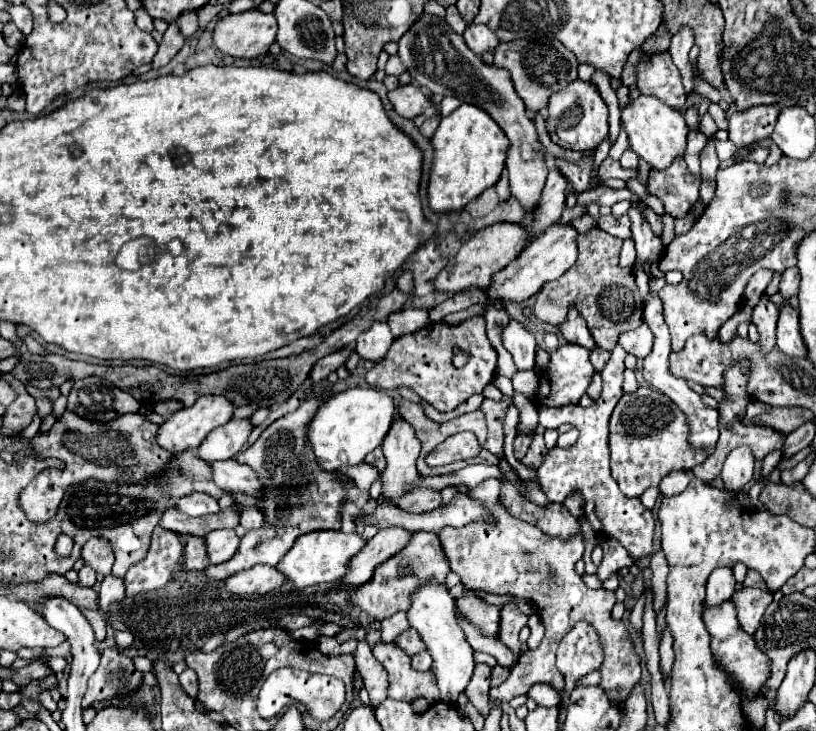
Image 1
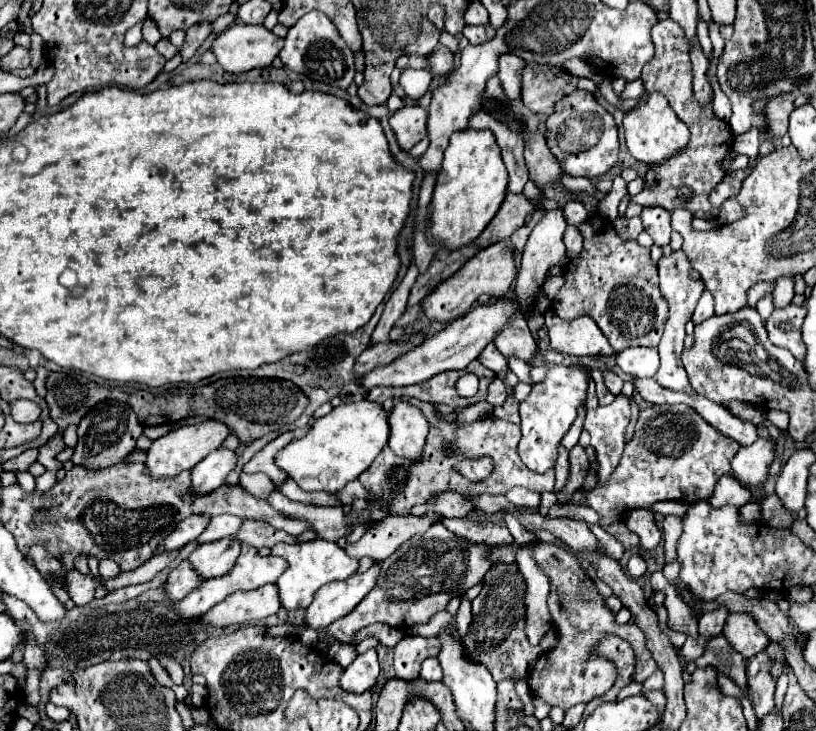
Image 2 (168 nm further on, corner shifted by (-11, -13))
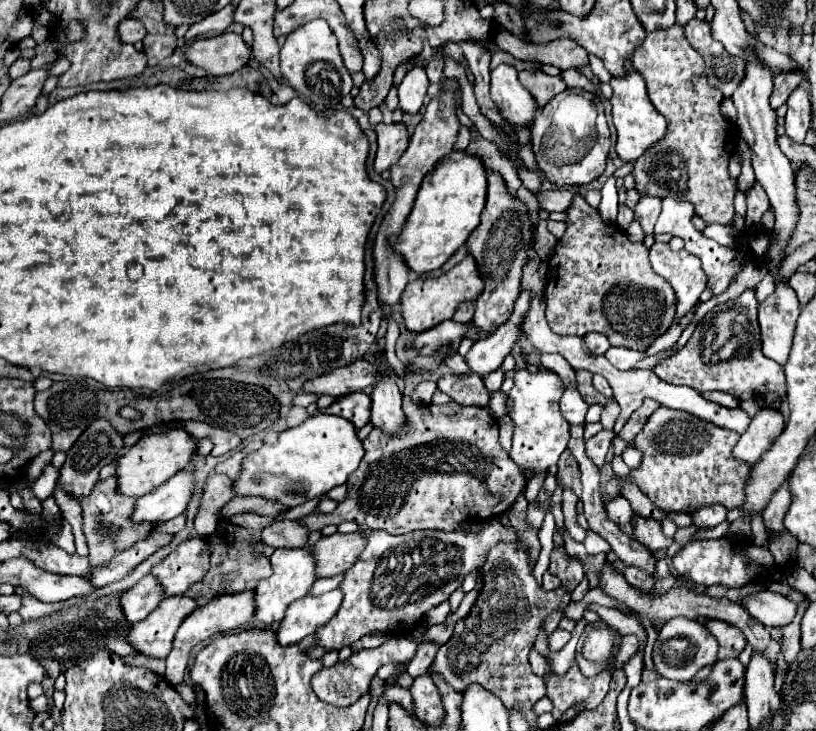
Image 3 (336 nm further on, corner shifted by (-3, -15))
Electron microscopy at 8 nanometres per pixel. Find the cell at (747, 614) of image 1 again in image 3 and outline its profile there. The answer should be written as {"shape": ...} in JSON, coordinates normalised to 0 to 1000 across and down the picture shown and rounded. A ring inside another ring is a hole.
{"shape":[[[866,848],[864,859],[879,873],[881,878],[881,903],[888,903],[888,897],[906,897],[908,886],[913,886],[915,876],[903,865],[903,859],[884,851],[884,848]]]}

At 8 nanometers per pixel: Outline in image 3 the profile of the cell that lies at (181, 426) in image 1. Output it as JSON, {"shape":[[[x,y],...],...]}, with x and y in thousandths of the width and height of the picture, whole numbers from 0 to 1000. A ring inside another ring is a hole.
{"shape":[[[200,588],[192,594],[175,596],[153,621],[141,627],[143,673],[151,679],[170,681],[170,679],[185,673],[188,668],[197,665],[200,659],[205,659],[210,651],[214,651],[232,635],[234,624],[239,621],[239,607],[241,607],[241,602],[237,596],[232,596],[232,591],[227,591],[227,588]]]}

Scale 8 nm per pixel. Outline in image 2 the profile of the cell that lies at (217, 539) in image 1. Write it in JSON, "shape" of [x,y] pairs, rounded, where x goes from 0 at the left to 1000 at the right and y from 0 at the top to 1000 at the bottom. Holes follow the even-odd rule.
{"shape":[[[271,736],[263,741],[246,744],[234,761],[232,769],[249,791],[276,788],[290,769],[295,758],[295,744],[288,736]]]}

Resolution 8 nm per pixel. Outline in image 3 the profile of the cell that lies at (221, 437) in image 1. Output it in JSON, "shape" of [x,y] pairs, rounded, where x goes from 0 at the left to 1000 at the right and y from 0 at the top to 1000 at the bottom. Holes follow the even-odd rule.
{"shape":[[[232,643],[217,646],[210,657],[205,657],[188,673],[168,681],[161,711],[165,717],[192,717],[224,703],[234,681],[234,665],[237,648]]]}

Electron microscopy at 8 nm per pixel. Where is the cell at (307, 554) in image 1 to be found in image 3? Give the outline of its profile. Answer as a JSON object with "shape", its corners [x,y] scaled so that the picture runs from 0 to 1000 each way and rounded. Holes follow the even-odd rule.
{"shape":[[[342,750],[335,755],[332,761],[332,777],[335,785],[325,793],[320,793],[313,804],[313,851],[320,851],[325,856],[332,856],[335,851],[344,851],[344,843],[349,843],[349,832],[369,818],[376,815],[386,788],[384,788],[384,758],[379,755],[379,750]]]}

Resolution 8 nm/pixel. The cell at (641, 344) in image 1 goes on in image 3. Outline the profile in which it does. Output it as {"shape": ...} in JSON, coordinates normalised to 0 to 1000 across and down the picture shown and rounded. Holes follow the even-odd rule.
{"shape":[[[746,476],[746,482],[741,482],[741,490],[759,506],[773,506],[788,490],[788,482],[771,476]]]}

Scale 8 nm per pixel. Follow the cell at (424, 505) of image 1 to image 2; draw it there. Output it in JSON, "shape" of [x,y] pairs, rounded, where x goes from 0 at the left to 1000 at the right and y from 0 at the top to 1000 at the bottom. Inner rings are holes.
{"shape":[[[523,700],[518,706],[474,706],[457,725],[450,725],[438,744],[425,744],[423,752],[435,763],[455,761],[460,766],[472,766],[501,736],[509,731],[521,731],[528,717],[540,711],[543,706],[536,700]]]}

